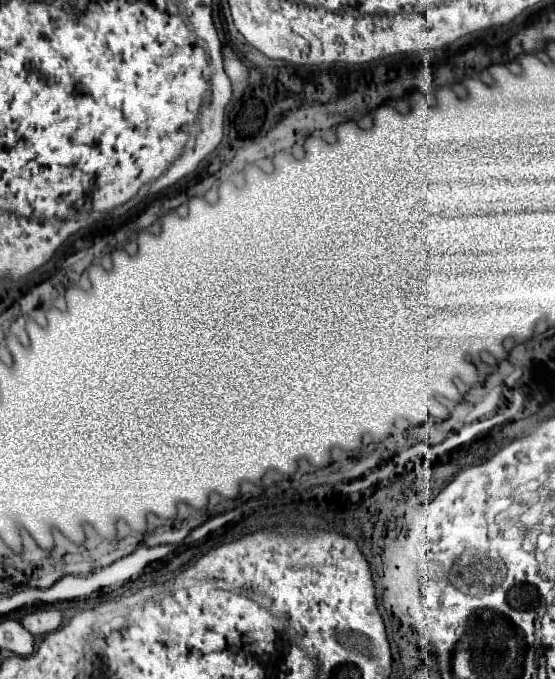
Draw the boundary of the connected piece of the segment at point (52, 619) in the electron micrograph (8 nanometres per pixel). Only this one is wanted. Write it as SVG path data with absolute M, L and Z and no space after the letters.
M41 608L41 610L35 610L35 612L27 614L27 616L21 620L21 624L27 626L27 630L31 630L31 634L41 636L41 634L47 634L47 632L53 632L53 630L61 628L61 624L63 624L63 614L61 614L59 610Z

